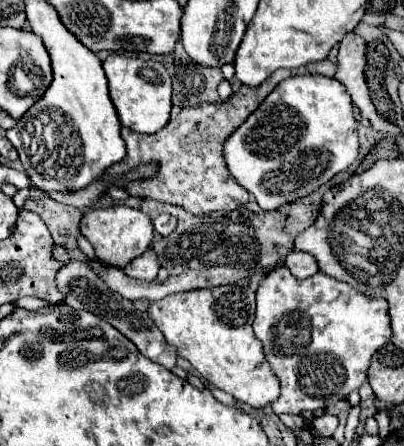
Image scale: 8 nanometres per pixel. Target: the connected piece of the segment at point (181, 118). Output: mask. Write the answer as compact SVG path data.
M323 59L323 61L299 67L297 73L289 73L289 69L275 71L265 83L261 83L261 87L255 87L255 89L241 87L239 93L233 93L229 101L221 105L209 103L197 109L181 109L181 113L173 121L169 121L161 131L151 135L141 135L123 127L121 137L127 143L127 155L119 163L109 167L97 181L107 181L107 183L119 181L129 171L137 169L141 163L151 163L151 165L155 163L157 175L151 179L135 181L135 183L129 181L129 185L125 187L129 195L151 197L163 203L181 205L193 215L203 215L203 213L221 211L221 209L235 211L237 207L249 201L249 191L245 191L245 187L241 187L227 169L227 163L223 157L223 145L227 137L235 133L237 127L251 115L251 111L255 111L263 103L263 99L275 89L275 85L279 85L289 75L307 75L307 73L321 73L325 77L333 77L335 63L331 63L329 59Z

